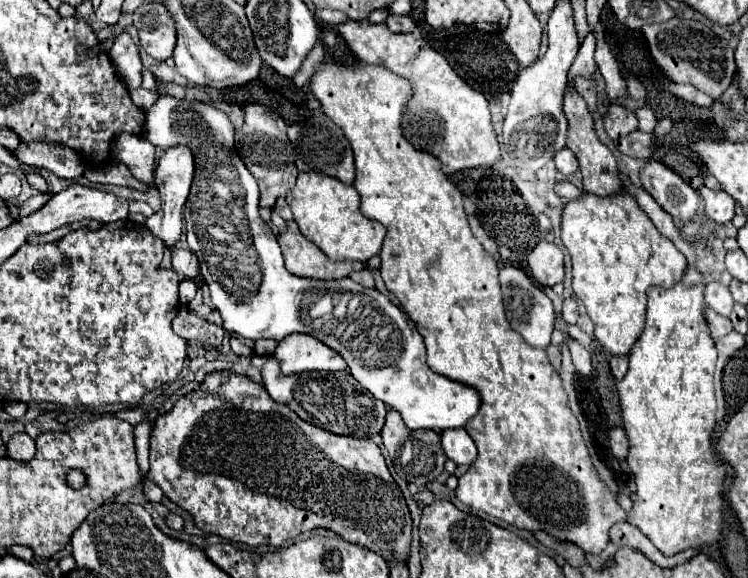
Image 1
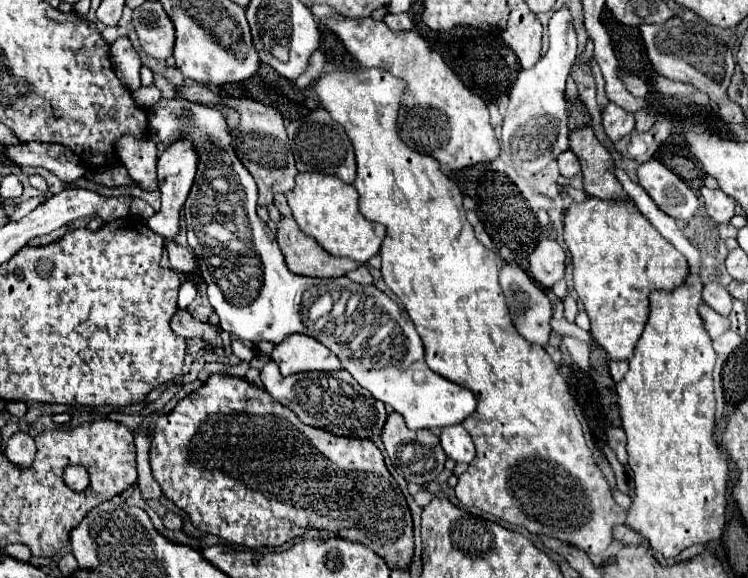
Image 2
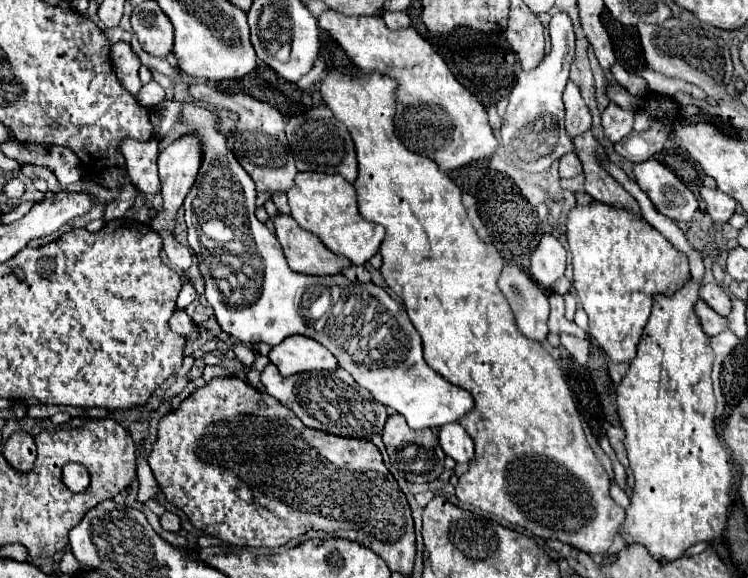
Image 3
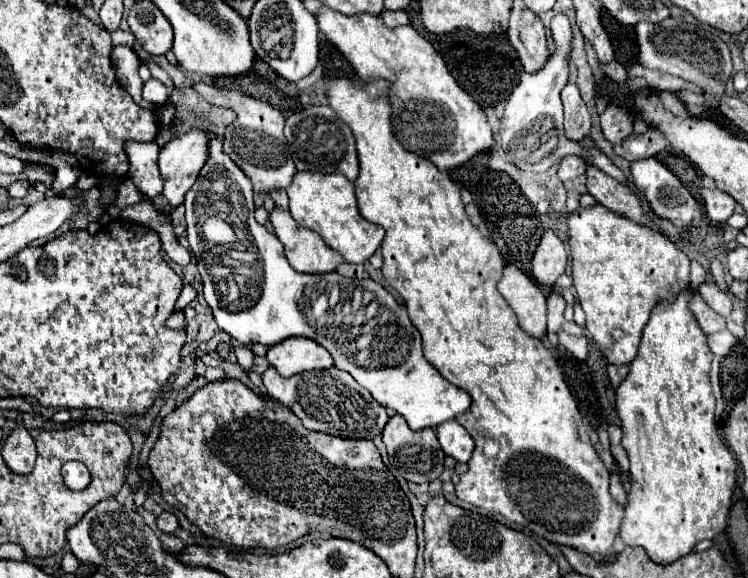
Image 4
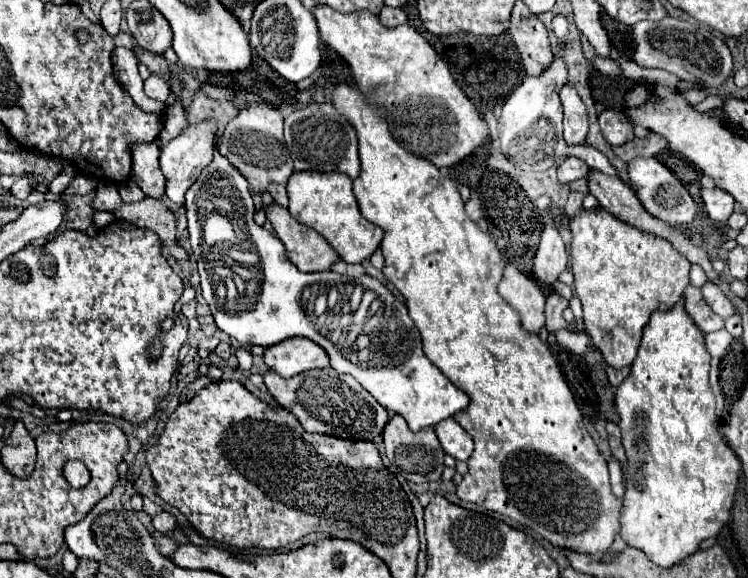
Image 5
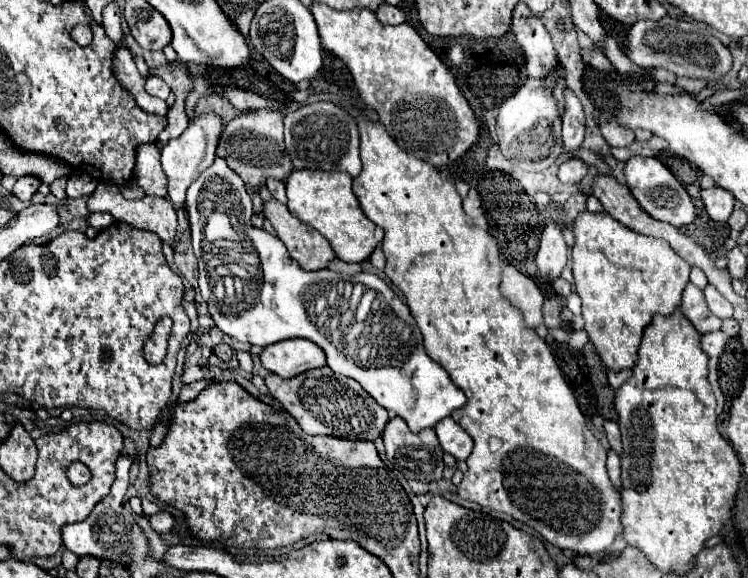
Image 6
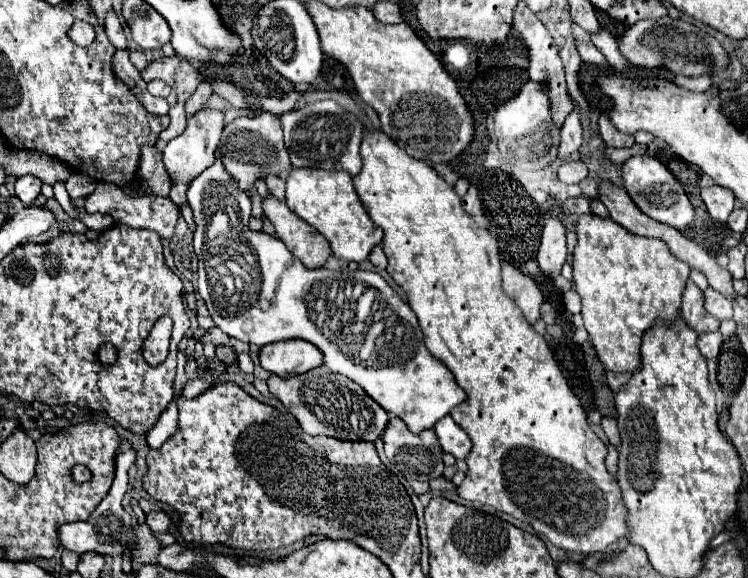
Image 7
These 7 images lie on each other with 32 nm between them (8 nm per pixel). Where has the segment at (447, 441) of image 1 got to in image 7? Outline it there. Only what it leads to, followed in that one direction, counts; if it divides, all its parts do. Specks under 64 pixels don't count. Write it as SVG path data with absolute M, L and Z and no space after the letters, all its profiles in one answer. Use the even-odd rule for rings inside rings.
M444 416L442 420L438 420L434 430L444 452L452 454L456 460L464 460L470 454L470 436L466 436L466 432L452 420L452 416Z

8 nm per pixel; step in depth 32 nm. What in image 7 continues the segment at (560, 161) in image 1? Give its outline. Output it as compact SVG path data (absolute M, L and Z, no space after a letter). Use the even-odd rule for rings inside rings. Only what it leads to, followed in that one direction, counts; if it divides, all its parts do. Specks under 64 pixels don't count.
M576 160L576 162L564 162L560 168L558 168L558 178L566 184L578 184L582 178L586 178L588 174L588 168L582 160Z

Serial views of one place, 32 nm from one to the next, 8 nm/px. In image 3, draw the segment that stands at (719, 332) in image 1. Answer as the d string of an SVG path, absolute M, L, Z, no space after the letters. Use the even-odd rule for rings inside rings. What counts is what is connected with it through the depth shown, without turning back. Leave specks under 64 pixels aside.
M698 300L696 314L698 314L698 318L702 322L702 328L708 336L718 336L720 332L724 332L728 328L728 320L718 316L710 306L704 304L704 300Z

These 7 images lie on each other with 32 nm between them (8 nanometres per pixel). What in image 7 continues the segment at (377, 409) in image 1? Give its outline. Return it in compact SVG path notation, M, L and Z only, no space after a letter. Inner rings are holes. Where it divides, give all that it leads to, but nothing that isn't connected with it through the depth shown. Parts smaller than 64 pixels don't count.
M314 368L306 374L298 374L292 378L270 376L266 380L274 398L278 398L286 410L298 420L300 428L310 434L326 434L340 440L368 440L374 442L382 436L388 412L376 404L356 382L350 382L346 376L330 372L330 368Z

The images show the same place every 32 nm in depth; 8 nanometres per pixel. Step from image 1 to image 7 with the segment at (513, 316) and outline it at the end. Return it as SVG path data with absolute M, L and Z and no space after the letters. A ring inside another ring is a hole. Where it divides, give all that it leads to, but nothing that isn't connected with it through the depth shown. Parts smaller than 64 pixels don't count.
M504 264L502 266L502 290L522 310L528 324L534 326L540 320L540 306L544 302L544 296L530 276L522 274L518 268L510 264Z

